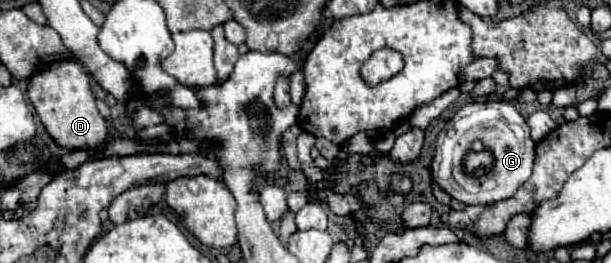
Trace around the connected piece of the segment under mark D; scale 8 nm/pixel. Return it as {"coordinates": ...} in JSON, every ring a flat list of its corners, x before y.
{"coordinates":[[58,61,42,67,28,83,28,97,46,127,48,135,66,149,102,151,108,139,108,127,96,109,96,97,90,87,90,77,78,61]]}

